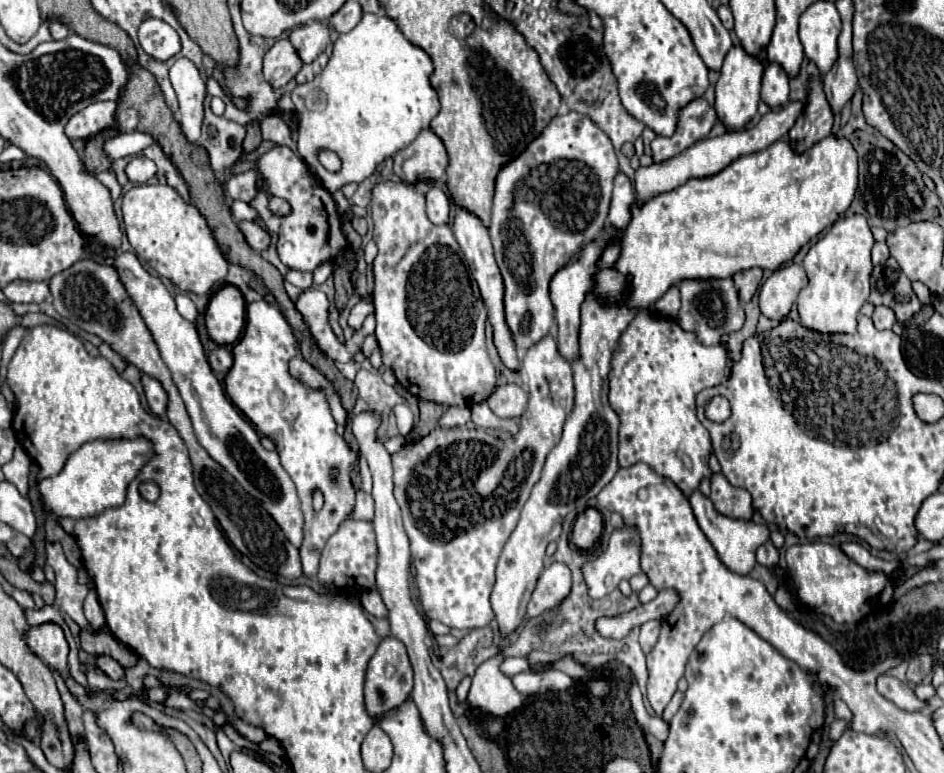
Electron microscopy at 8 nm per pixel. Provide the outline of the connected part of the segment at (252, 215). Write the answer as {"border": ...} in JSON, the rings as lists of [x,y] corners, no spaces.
{"border":[[[235,200],[231,204],[231,214],[235,220],[255,220],[259,216],[257,210],[253,210],[247,202],[241,202],[241,200]]]}

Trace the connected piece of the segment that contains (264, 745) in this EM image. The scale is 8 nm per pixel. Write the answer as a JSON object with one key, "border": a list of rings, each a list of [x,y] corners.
{"border":[[[267,738],[259,744],[260,749],[266,753],[273,753],[279,757],[285,757],[285,751],[280,746],[279,742],[273,738]]]}

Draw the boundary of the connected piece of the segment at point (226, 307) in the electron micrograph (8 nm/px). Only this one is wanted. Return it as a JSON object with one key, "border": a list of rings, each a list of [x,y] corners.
{"border":[[[219,288],[205,312],[209,336],[217,344],[235,344],[243,330],[245,300],[239,288]]]}

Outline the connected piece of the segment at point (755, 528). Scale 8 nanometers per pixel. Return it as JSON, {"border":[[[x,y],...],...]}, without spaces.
{"border":[[[693,492],[689,496],[693,514],[703,530],[703,534],[709,538],[709,542],[713,544],[713,548],[717,550],[719,560],[735,574],[749,574],[755,568],[755,550],[769,540],[769,526],[767,524],[753,524],[753,522],[745,522],[745,520],[735,520],[735,518],[725,518],[721,514],[715,512],[715,508],[711,506],[711,500],[705,498],[701,492]]]}

